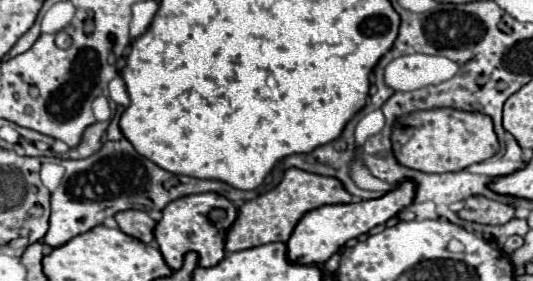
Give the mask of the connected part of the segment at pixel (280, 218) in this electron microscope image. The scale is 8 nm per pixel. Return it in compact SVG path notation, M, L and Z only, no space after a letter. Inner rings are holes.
M288 168L276 188L270 192L244 202L238 208L238 218L234 224L228 228L226 238L224 238L224 250L228 252L238 252L246 248L254 248L260 244L270 244L270 242L286 242L298 224L298 220L324 204L348 204L352 202L352 196L342 188L342 184L336 178L304 172L298 168Z

